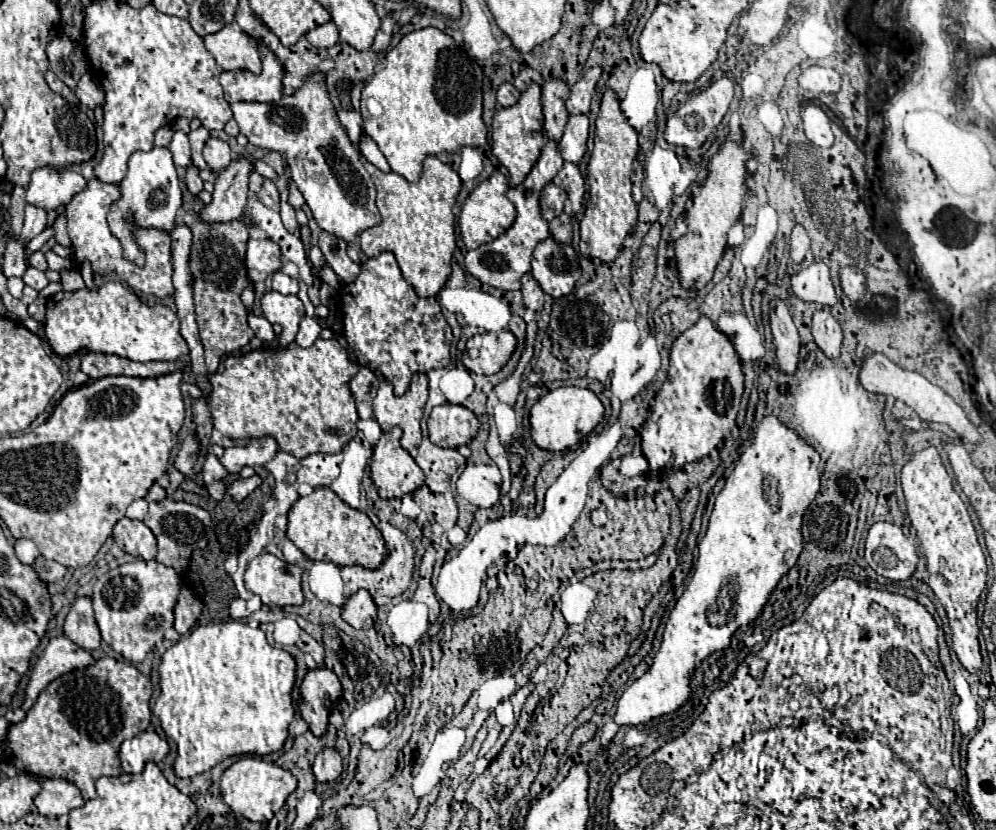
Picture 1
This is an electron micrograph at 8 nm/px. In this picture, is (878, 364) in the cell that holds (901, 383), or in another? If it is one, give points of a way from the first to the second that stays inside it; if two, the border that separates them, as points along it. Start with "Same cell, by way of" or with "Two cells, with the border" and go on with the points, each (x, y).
Same cell, by way of (888, 377)

